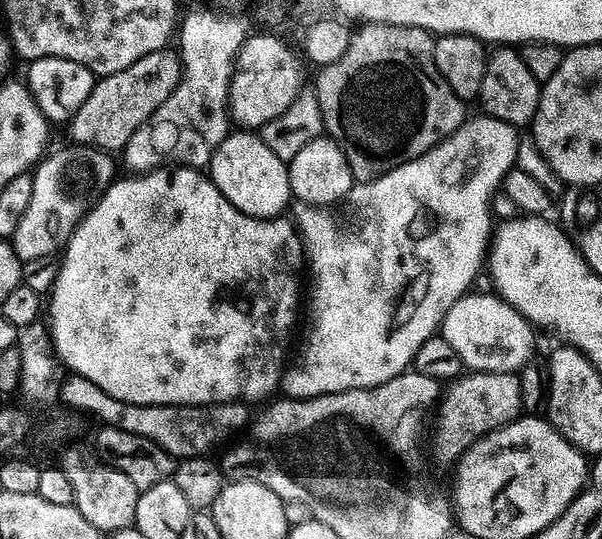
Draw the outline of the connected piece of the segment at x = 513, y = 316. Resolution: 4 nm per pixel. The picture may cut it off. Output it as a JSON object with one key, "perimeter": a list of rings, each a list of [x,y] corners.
{"perimeter":[[[474,295],[462,296],[450,307],[441,322],[440,335],[448,342],[452,342],[452,350],[460,354],[467,369],[476,372],[517,373],[535,355],[535,329],[529,320],[525,320],[501,296]]]}

